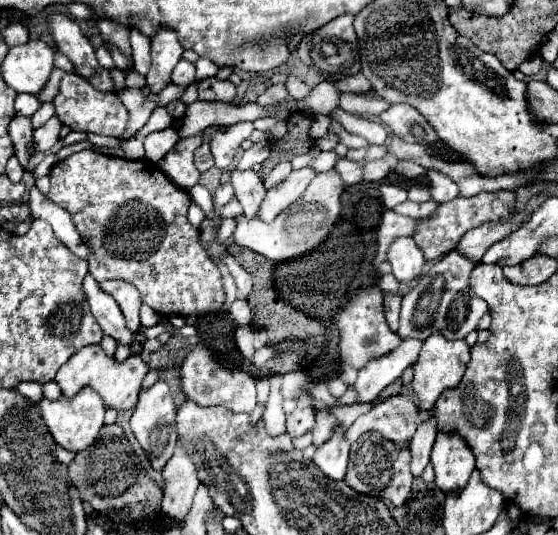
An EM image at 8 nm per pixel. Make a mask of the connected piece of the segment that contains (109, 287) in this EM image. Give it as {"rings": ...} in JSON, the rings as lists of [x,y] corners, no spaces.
{"rings":[[[107,280],[107,282],[99,282],[101,290],[105,290],[107,294],[111,294],[115,298],[115,302],[119,304],[129,330],[137,332],[139,328],[139,308],[141,308],[141,296],[137,292],[137,288],[133,288],[133,284],[123,282],[123,280]]]}

